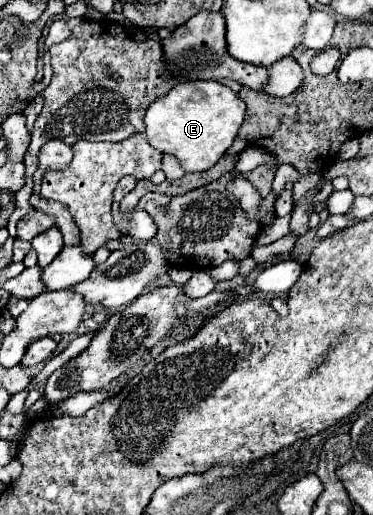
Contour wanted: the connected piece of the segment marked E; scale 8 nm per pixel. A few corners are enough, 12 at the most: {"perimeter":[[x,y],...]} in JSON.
{"perimeter":[[183,81],[147,107],[145,133],[187,173],[233,145],[245,103]]}

